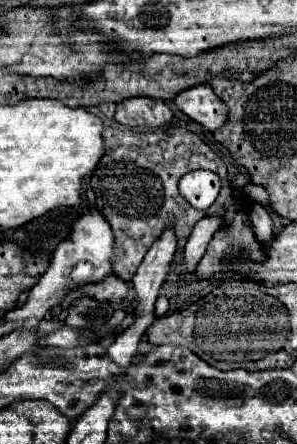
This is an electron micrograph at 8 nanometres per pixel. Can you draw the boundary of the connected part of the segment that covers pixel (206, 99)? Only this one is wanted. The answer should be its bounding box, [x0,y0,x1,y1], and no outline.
[175,84,225,132]

